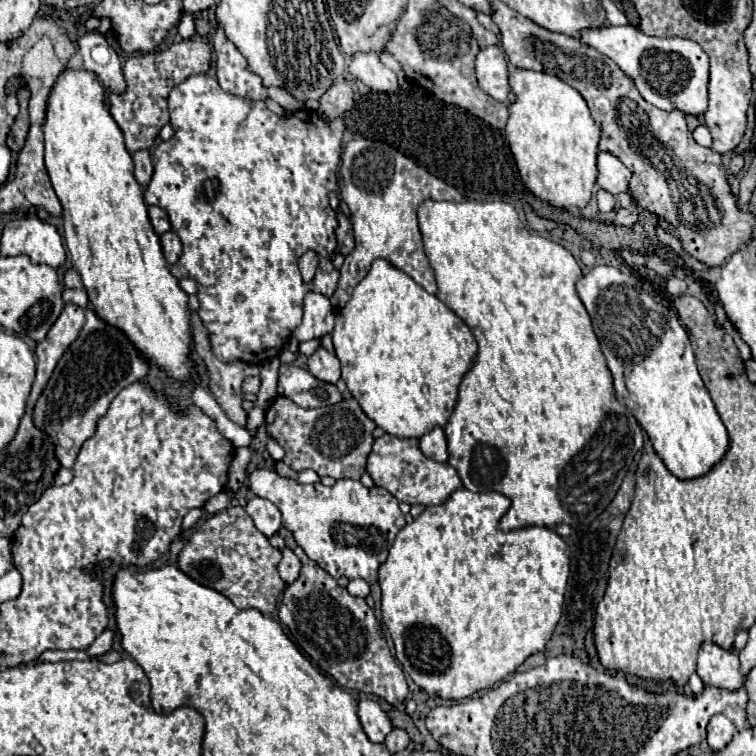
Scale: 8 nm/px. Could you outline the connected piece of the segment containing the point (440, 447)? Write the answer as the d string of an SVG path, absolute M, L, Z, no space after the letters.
M434 428L432 432L424 434L420 438L420 450L428 454L428 458L434 458L438 462L448 460L448 446L446 446L446 436L442 428Z

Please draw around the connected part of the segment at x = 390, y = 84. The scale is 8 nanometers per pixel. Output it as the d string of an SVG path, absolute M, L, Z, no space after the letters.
M354 54L348 70L354 78L362 80L368 88L376 92L396 92L398 90L396 74L380 62L378 54Z

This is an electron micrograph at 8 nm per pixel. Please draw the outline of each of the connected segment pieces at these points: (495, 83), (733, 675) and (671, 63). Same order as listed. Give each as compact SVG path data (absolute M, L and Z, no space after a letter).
M488 46L480 50L476 58L476 76L480 88L502 104L512 104L516 96L508 84L508 60L498 46Z
M704 642L698 652L698 676L704 684L738 690L744 684L744 676L740 674L740 662L736 652L728 652L712 642Z
M602 26L580 32L580 42L596 48L610 60L614 60L634 82L646 102L654 104L660 110L682 110L684 114L700 116L708 108L708 54L702 50L698 42L688 38L654 38L642 34L634 26Z

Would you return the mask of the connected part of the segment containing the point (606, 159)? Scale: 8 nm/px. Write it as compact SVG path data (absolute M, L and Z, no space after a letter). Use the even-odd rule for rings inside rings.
M598 152L598 180L596 184L610 194L622 194L628 190L630 170L610 152Z

